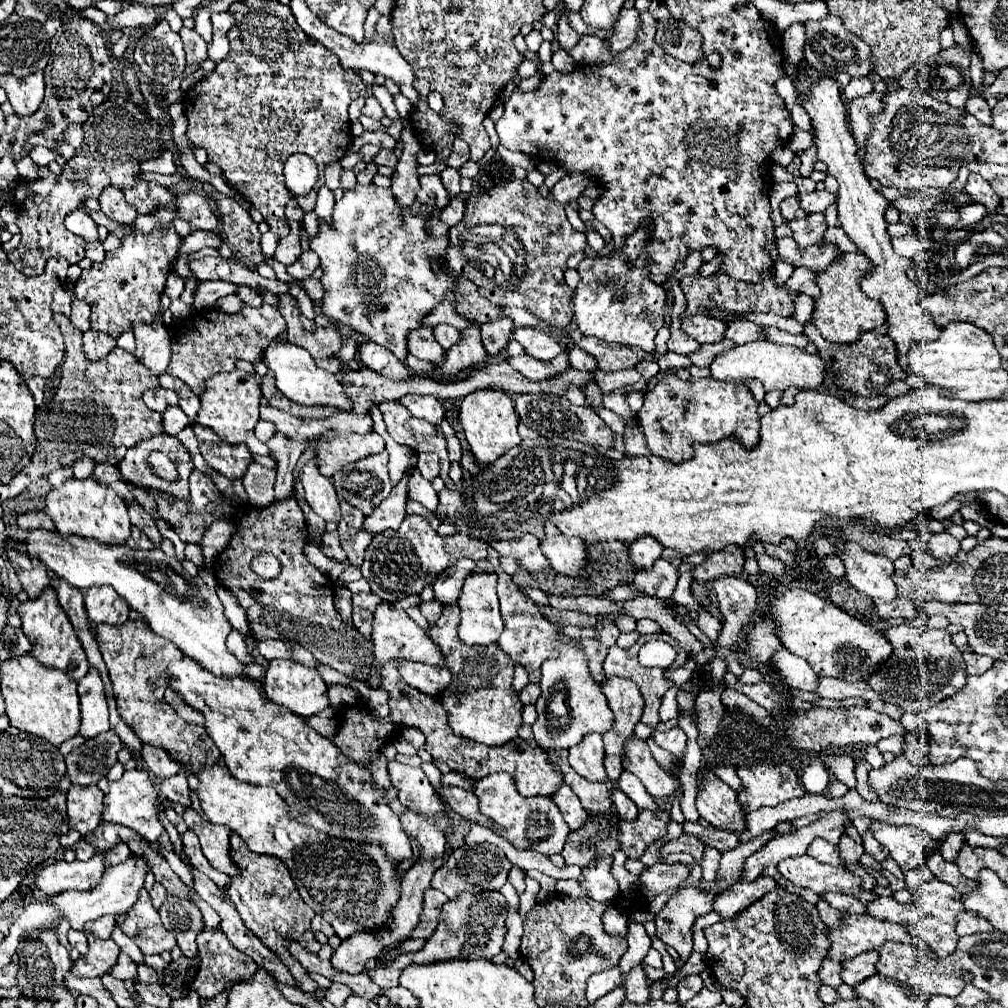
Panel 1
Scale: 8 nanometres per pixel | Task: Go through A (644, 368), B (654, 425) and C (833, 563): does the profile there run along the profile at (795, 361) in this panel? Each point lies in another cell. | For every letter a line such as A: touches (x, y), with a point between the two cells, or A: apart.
A: apart
B: touches (728, 380)
C: apart

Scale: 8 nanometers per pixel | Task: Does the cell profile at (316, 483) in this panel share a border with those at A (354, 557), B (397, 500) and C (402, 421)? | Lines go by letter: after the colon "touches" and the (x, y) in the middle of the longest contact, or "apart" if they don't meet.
A: touches (339, 511)
B: apart
C: apart

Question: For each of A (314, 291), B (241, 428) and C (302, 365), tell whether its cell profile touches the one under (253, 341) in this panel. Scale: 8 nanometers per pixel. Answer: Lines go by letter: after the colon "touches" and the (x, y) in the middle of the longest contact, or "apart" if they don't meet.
A: apart
B: touches (211, 376)
C: touches (266, 348)

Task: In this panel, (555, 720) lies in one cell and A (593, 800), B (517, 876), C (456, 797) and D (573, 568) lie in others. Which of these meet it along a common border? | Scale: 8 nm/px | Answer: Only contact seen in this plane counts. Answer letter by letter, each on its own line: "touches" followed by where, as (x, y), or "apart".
A: touches (556, 749)
B: apart
C: apart
D: apart

